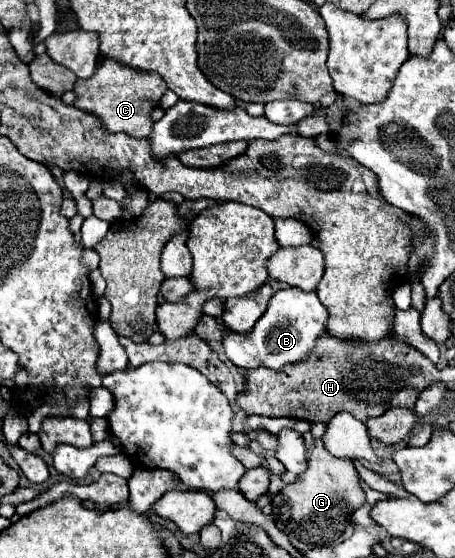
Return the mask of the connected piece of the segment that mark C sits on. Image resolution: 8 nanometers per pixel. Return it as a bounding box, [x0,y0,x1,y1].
[73,58,169,138]

